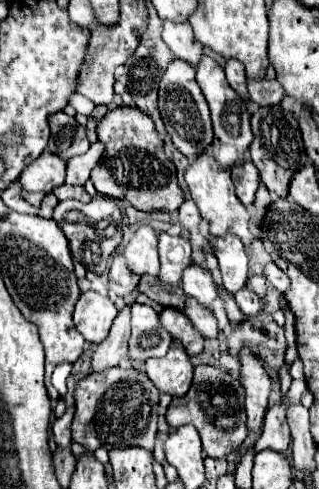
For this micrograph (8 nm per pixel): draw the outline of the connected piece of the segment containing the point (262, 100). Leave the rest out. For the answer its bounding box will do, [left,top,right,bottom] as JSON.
[248,79,286,105]

